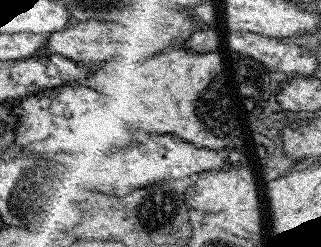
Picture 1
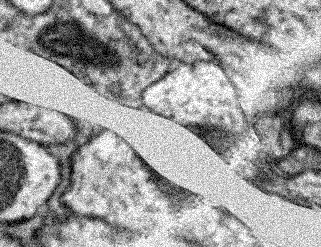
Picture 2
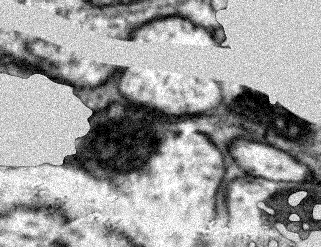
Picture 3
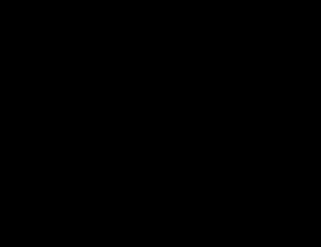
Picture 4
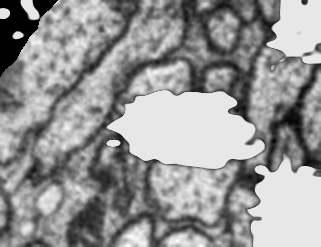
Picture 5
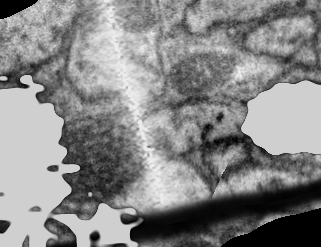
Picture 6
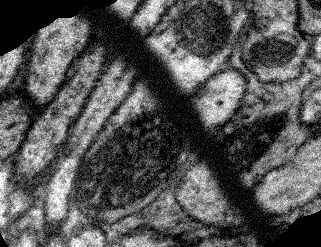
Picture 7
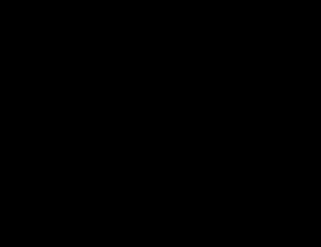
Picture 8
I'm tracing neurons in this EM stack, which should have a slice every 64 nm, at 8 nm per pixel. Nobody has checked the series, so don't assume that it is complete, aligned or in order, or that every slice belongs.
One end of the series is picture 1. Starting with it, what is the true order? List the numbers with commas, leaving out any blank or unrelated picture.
1, 6, 7, 3, 2, 5

